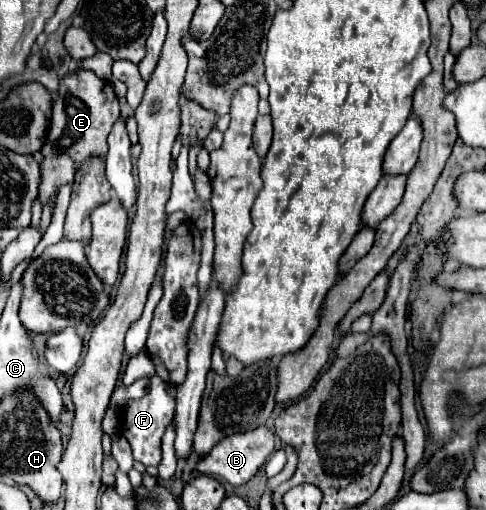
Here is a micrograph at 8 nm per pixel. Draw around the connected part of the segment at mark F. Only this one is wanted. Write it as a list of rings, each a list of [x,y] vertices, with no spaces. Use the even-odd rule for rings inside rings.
[[[154,375],[150,379],[150,390],[138,400],[129,400],[125,408],[121,410],[121,426],[119,434],[125,436],[131,444],[133,458],[145,466],[159,466],[161,464],[161,438],[171,424],[171,418],[174,417],[176,402],[175,399],[166,392],[167,384]]]

